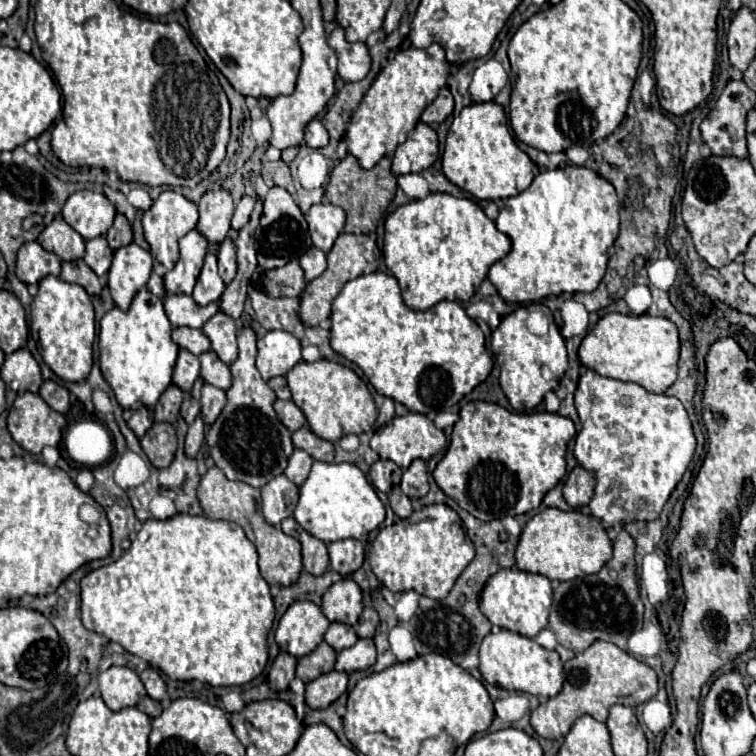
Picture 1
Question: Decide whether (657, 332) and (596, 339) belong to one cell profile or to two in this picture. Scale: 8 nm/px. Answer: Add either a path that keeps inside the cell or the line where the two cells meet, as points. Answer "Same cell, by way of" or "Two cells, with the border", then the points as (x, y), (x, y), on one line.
Same cell, by way of (639, 352), (618, 358)

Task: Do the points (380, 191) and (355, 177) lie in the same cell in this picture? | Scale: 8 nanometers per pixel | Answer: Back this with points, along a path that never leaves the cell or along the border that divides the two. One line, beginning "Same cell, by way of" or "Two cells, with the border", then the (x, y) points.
Same cell, by way of (362, 175)

